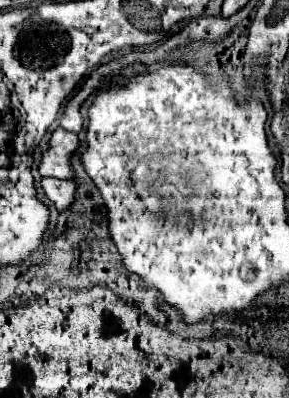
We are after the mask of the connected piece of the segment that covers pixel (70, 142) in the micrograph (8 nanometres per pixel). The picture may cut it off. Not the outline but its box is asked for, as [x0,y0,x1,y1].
[39,127,79,179]

